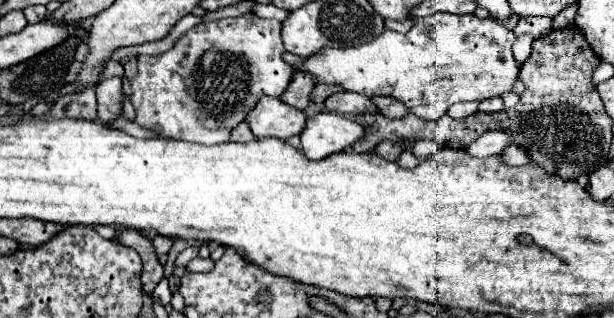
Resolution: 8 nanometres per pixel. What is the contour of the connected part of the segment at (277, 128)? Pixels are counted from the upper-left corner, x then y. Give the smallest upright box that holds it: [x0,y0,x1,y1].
[245,97,307,139]

